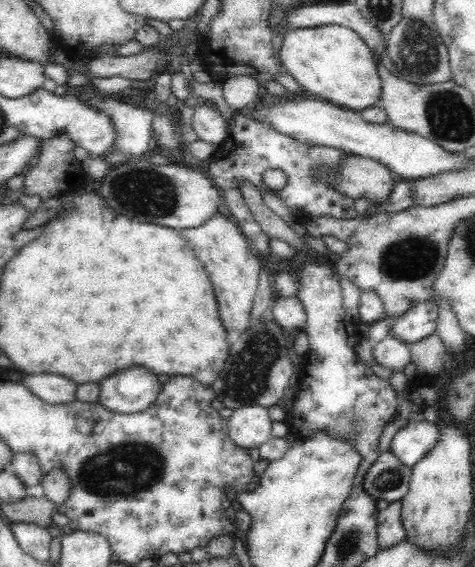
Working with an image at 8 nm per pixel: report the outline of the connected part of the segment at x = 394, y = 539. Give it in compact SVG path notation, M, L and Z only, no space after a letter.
M401 501L391 502L387 509L378 512L377 537L380 550L393 548L406 539L401 513Z

